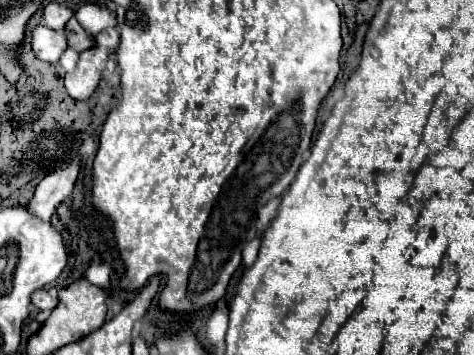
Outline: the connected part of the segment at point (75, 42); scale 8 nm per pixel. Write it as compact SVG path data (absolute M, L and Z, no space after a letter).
M72 18L72 20L66 24L64 32L66 32L66 38L68 38L68 48L72 48L72 50L76 50L76 52L82 52L82 50L86 50L86 48L90 48L90 46L94 44L92 36L88 36L88 34L84 32L84 28L78 24L76 18Z

